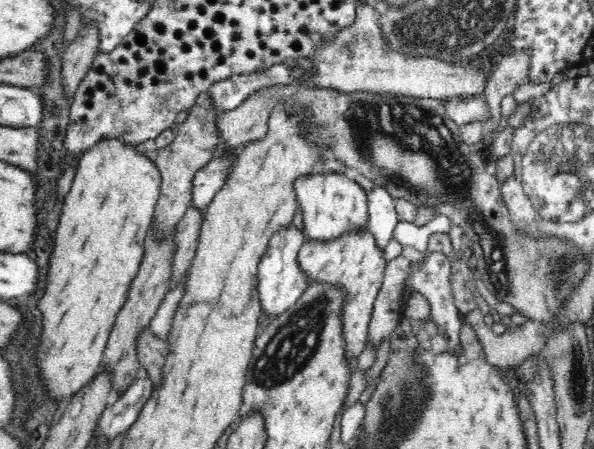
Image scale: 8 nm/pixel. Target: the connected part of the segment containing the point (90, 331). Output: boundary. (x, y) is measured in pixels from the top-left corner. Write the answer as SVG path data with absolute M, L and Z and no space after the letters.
M104 139L96 144L90 150L84 151L84 154L78 158L78 165L75 177L71 184L69 192L64 197L64 204L62 204L62 214L58 216L58 223L51 229L52 250L50 250L50 264L48 264L48 274L46 277L46 288L44 288L44 295L38 301L37 307L40 309L43 318L43 329L41 331L41 343L37 346L37 362L38 368L41 368L41 380L43 385L48 388L47 394L53 400L57 400L58 404L63 407L67 403L67 398L74 396L81 390L85 384L88 384L98 373L102 364L104 348L110 336L110 330L114 326L116 314L122 308L123 304L128 301L130 293L130 284L138 274L140 262L142 262L142 254L144 254L144 243L146 233L151 229L152 220L154 219L154 212L159 199L161 191L161 176L158 168L147 158L136 150L136 145L127 143L126 141L118 139Z

